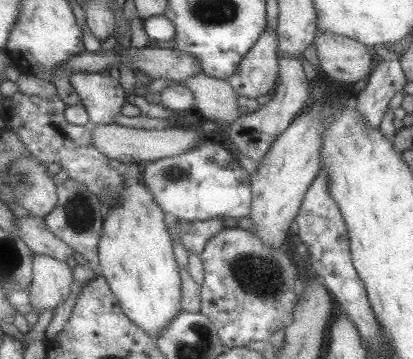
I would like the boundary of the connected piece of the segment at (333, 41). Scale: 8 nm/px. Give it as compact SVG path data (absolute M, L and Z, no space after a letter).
M317 31L312 44L315 45L323 75L331 77L333 80L354 84L366 79L372 73L372 61L377 57L371 55L368 46L359 41L343 35Z

